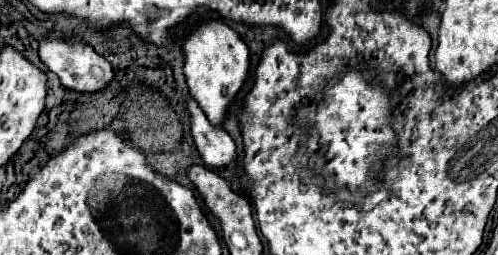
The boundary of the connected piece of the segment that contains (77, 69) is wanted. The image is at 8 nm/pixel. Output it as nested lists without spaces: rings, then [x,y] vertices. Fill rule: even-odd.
[[[49,34],[41,44],[39,44],[39,58],[41,62],[59,76],[61,84],[69,90],[75,92],[89,92],[95,94],[103,88],[107,88],[113,80],[113,68],[109,64],[109,60],[105,60],[103,56],[99,56],[95,50],[91,50],[89,46],[85,46],[83,42],[75,40],[63,40],[57,34]]]

